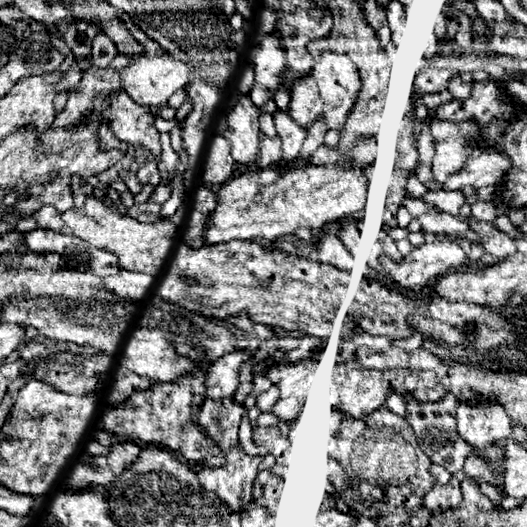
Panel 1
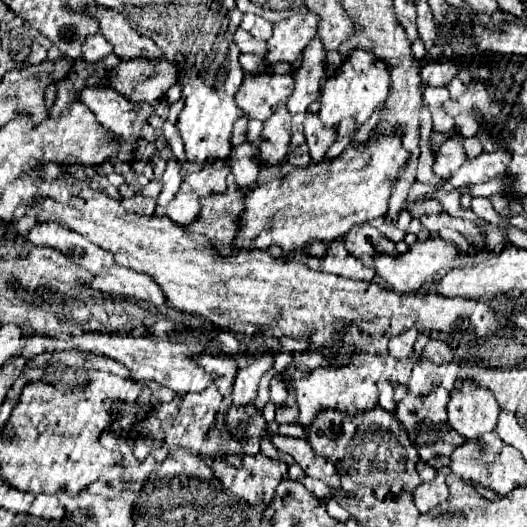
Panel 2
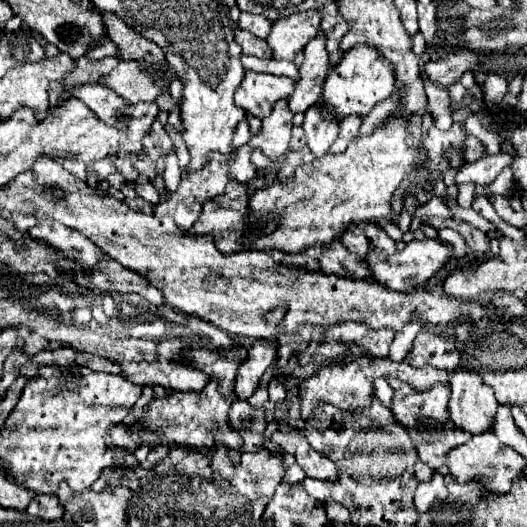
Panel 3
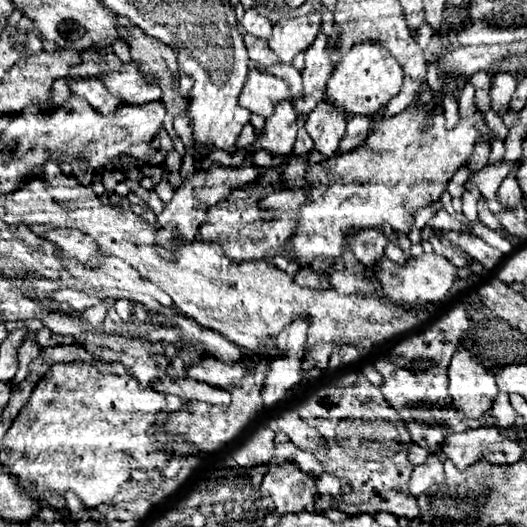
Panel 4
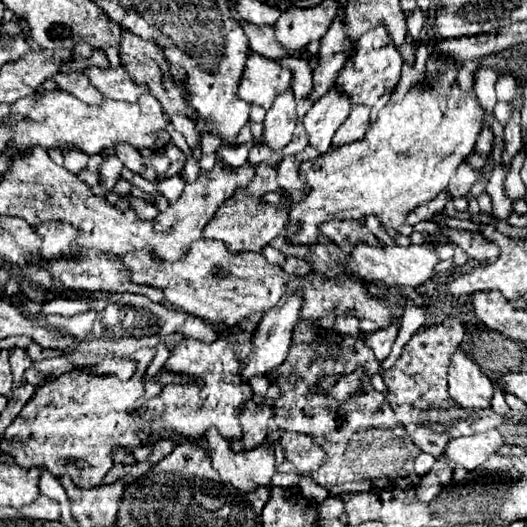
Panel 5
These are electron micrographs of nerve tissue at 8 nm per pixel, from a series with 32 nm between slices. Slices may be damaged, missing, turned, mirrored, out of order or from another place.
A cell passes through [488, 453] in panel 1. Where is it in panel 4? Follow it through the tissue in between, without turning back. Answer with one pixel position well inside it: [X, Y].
[473, 385]

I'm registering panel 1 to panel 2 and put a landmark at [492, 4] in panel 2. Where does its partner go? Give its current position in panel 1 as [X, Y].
[499, 9]

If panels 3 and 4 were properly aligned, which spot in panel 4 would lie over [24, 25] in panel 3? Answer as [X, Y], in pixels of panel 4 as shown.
[24, 21]

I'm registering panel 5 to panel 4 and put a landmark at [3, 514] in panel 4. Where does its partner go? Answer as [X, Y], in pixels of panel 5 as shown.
[4, 503]

